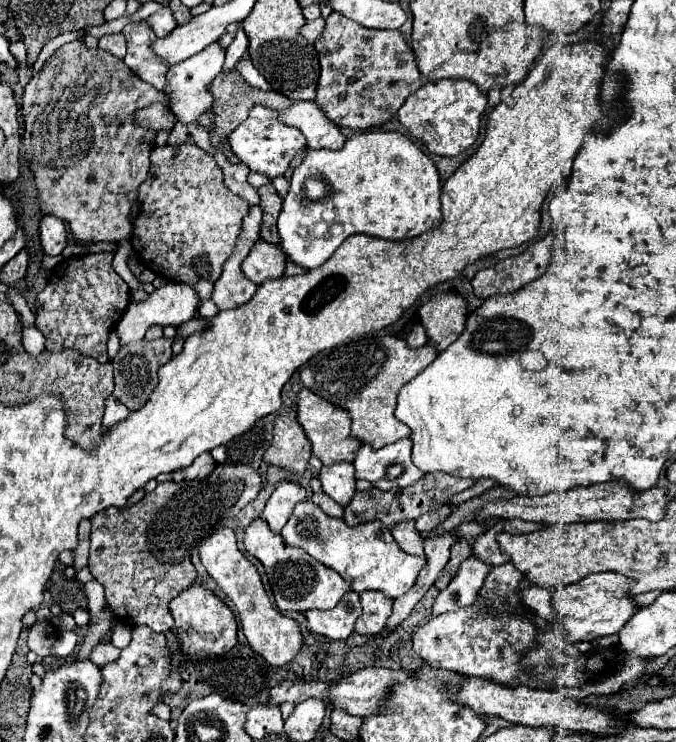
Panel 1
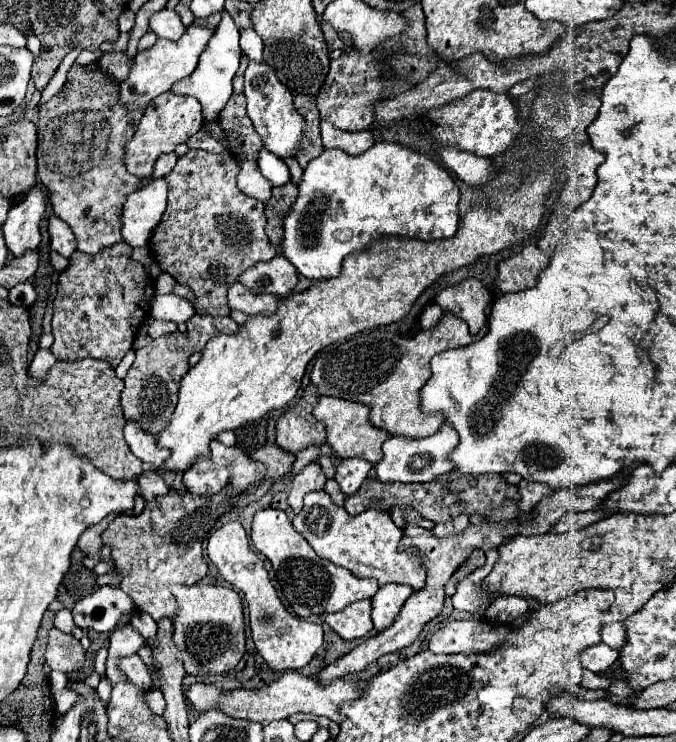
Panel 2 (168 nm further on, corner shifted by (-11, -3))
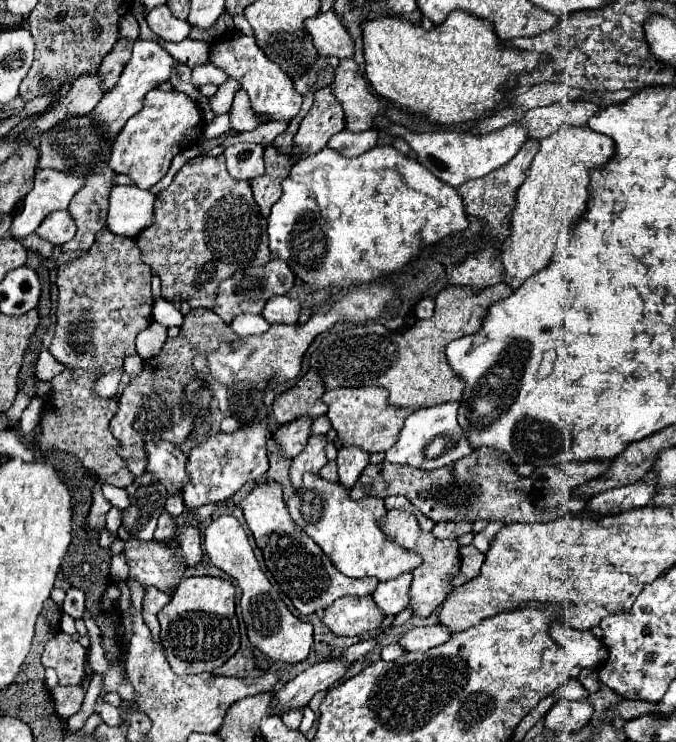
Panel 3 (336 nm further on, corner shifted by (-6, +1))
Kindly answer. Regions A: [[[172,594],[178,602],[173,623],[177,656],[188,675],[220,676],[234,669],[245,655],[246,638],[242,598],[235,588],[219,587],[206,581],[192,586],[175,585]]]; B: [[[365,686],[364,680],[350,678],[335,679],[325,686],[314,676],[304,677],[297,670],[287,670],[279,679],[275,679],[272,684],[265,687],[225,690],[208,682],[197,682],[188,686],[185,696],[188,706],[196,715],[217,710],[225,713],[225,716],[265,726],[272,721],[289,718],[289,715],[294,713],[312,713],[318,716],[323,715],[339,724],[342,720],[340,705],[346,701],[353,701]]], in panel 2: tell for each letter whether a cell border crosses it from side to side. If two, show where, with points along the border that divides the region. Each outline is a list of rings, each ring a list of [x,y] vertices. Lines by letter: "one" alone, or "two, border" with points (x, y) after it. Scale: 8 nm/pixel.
A: one
B: one

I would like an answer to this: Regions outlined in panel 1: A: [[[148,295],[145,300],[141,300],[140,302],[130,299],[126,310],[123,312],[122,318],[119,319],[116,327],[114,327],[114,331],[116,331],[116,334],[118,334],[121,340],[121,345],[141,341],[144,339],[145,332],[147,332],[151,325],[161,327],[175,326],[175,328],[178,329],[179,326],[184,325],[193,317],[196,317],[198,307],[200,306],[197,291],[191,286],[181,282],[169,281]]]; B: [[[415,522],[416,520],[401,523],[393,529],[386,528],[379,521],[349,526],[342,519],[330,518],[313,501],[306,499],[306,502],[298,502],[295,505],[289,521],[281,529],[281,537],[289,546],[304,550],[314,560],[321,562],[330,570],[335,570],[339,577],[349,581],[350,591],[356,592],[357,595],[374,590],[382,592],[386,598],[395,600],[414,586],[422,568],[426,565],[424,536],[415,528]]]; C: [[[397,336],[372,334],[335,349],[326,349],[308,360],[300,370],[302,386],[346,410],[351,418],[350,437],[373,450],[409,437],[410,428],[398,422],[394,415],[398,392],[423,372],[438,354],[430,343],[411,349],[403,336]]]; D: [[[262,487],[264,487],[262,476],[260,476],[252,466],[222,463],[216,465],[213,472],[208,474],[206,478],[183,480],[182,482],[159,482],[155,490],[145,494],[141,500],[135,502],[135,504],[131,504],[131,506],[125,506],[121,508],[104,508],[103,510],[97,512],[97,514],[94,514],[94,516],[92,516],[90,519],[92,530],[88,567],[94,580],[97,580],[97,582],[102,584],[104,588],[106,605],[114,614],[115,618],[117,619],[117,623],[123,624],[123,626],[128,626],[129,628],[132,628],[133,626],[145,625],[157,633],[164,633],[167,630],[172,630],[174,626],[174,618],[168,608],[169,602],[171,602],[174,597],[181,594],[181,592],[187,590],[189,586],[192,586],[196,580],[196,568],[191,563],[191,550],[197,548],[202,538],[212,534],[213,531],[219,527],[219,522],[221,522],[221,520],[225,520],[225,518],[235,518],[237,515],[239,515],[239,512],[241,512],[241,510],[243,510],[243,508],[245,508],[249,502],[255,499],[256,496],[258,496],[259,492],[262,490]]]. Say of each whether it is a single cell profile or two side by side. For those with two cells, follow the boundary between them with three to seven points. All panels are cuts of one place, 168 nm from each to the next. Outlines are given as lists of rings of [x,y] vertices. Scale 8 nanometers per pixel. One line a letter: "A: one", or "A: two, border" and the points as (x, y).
A: one
B: two, border (390, 529), (389, 531), (395, 541), (405, 551), (424, 557)
C: one
D: one

